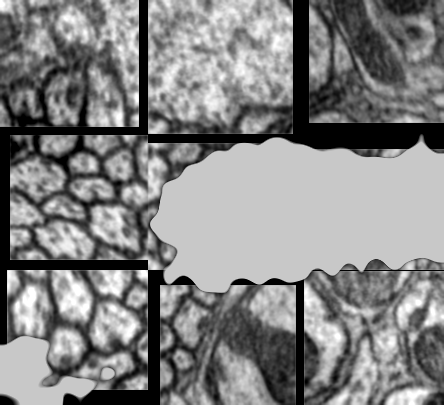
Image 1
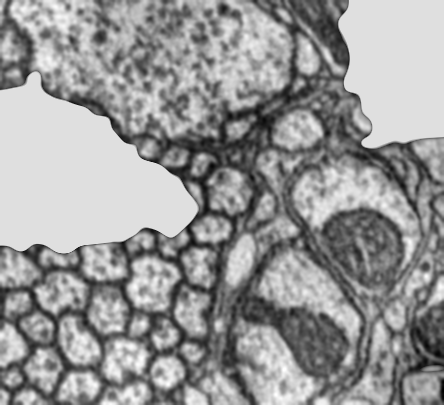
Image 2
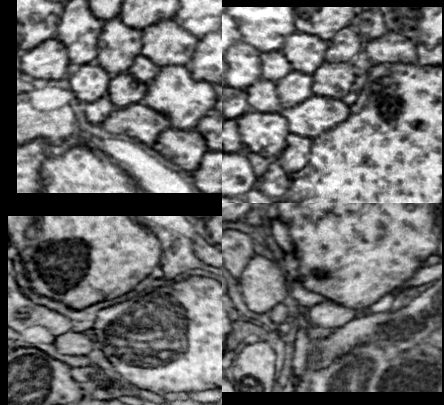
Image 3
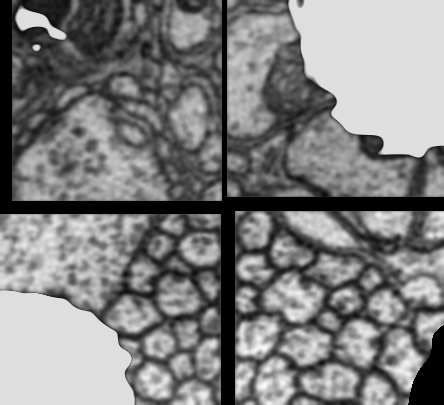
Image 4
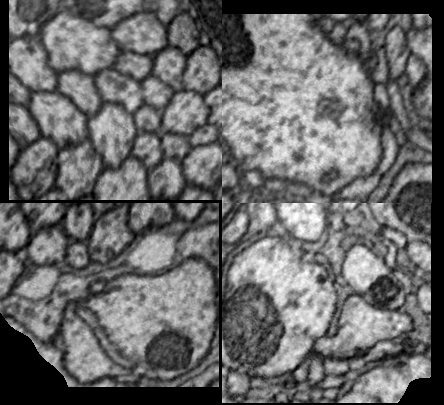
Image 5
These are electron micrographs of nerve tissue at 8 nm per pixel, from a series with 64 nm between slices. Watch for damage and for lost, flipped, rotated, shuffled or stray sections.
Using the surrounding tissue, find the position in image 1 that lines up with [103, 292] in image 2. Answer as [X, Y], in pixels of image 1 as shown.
[109, 255]

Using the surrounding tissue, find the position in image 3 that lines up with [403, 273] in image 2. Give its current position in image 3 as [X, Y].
[107, 363]

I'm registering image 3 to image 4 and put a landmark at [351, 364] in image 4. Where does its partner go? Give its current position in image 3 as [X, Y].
[127, 23]

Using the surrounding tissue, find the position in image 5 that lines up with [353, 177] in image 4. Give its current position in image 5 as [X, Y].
[151, 305]

